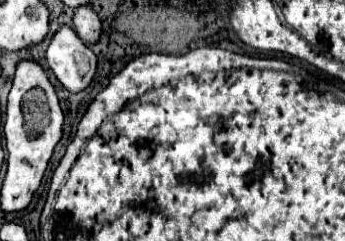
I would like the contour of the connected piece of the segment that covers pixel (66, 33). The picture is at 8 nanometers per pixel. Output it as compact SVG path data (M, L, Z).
M61 26L53 36L47 50L47 64L57 80L75 94L85 90L97 72L95 54L69 26Z

